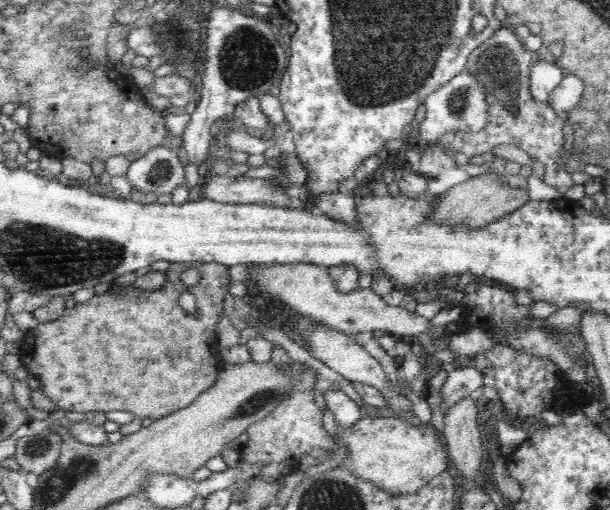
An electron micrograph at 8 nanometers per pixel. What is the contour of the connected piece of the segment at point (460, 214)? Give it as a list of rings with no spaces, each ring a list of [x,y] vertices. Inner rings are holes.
[[[492,173],[490,178],[471,178],[467,182],[446,190],[440,196],[439,201],[435,202],[435,208],[431,210],[431,219],[435,224],[447,224],[448,227],[457,227],[458,224],[463,224],[468,228],[486,227],[504,218],[505,215],[512,214],[528,202],[526,178],[510,176],[510,186],[504,188],[500,186],[500,182]]]

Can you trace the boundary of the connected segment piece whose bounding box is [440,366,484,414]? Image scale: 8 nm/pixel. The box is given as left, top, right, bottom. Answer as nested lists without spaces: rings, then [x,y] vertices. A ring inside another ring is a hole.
[[[474,366],[457,368],[446,374],[446,381],[440,388],[440,408],[444,414],[460,400],[470,397],[474,390],[482,387],[484,373]]]

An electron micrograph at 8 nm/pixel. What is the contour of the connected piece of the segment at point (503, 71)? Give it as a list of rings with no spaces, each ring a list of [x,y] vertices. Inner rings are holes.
[[[504,25],[500,30],[476,47],[469,56],[465,69],[485,86],[485,97],[489,102],[489,119],[484,130],[472,132],[454,131],[445,134],[438,144],[443,149],[462,152],[466,156],[480,156],[492,152],[500,145],[512,145],[526,152],[545,166],[544,181],[558,193],[564,195],[575,185],[567,170],[561,168],[557,155],[564,145],[564,121],[558,117],[551,105],[538,103],[530,90],[531,67],[535,55],[527,49],[513,28]]]

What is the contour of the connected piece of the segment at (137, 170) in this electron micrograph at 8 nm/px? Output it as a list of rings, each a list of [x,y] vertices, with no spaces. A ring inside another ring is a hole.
[[[156,147],[146,153],[142,158],[131,162],[124,177],[134,190],[157,196],[172,195],[174,191],[186,184],[184,166],[180,163],[179,153],[168,147]]]

